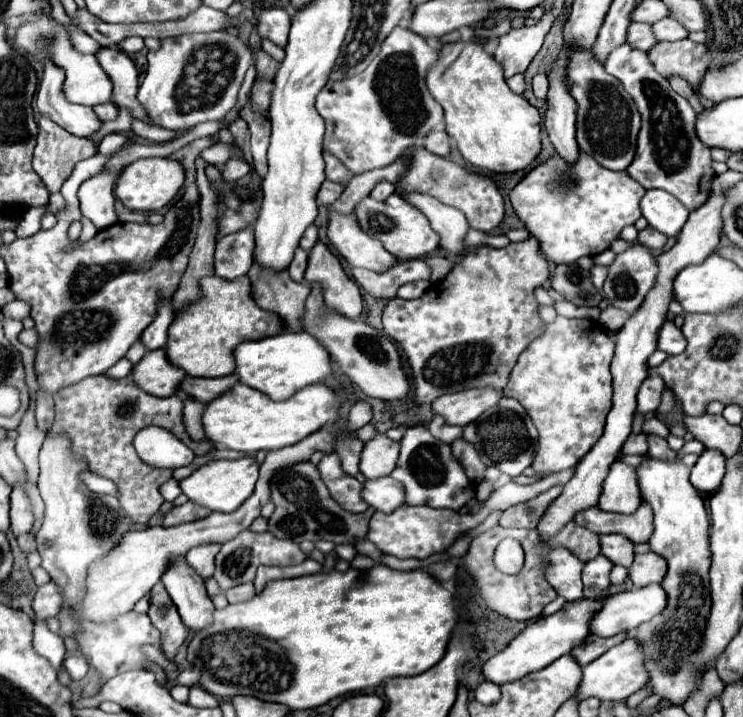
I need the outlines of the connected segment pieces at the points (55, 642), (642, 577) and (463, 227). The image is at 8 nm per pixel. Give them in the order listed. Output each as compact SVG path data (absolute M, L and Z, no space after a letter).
M36 620L34 622L32 643L34 650L40 656L44 656L56 668L56 672L62 670L66 648L64 642L60 640L60 636L54 634L54 632L50 632L46 620Z
M656 552L638 554L630 566L630 578L636 588L648 586L648 584L660 584L666 576L668 564L666 560Z
M412 192L412 194L402 194L402 198L412 202L418 210L422 210L428 216L434 232L440 236L440 246L446 252L456 256L464 254L464 236L470 230L470 226L460 210L440 204L438 200L426 194Z

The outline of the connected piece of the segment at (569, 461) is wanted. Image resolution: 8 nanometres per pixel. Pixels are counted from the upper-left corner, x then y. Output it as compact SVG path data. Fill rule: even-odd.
M556 316L554 322L544 324L540 336L532 340L530 346L520 354L518 364L510 374L510 382L504 388L504 396L516 398L540 432L538 452L532 462L532 468L538 478L546 478L548 474L556 474L566 468L574 468L580 462L580 458L602 436L606 416L612 406L612 374L610 374L612 356L614 340L608 336L602 324L584 318L578 320L564 316Z

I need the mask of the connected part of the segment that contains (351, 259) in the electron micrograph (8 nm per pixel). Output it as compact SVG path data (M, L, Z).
M330 212L328 238L332 246L338 250L338 254L344 256L346 262L354 268L384 272L396 264L396 258L390 252L386 252L386 248L378 240L372 240L360 230L354 214L342 216Z

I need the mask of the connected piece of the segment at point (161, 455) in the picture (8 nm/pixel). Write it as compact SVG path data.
M146 426L134 436L138 456L156 468L178 468L194 460L194 452L166 428Z

